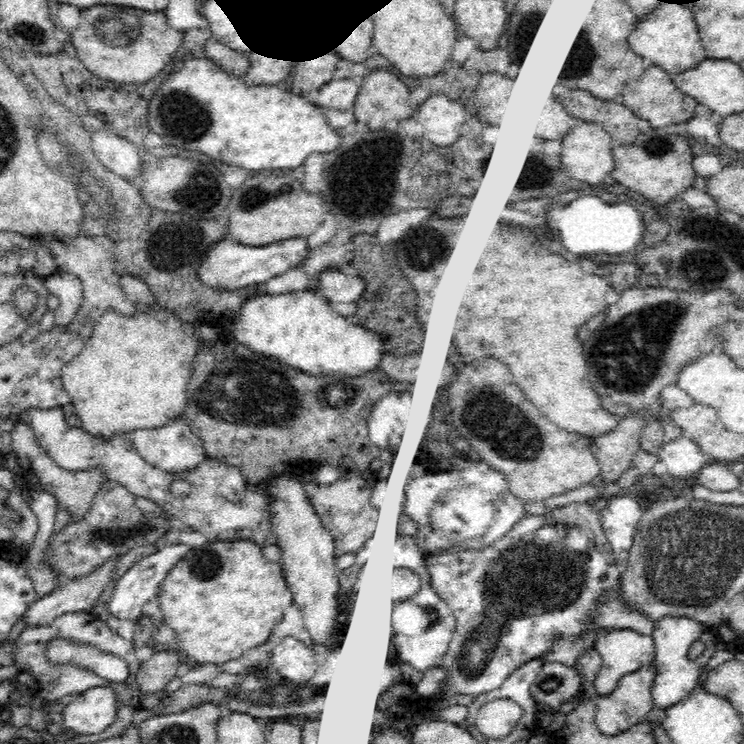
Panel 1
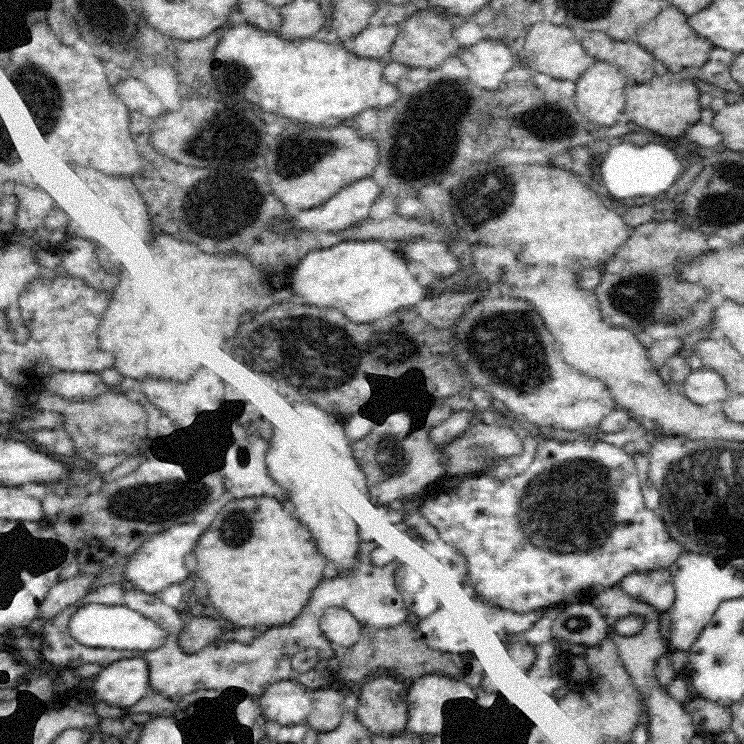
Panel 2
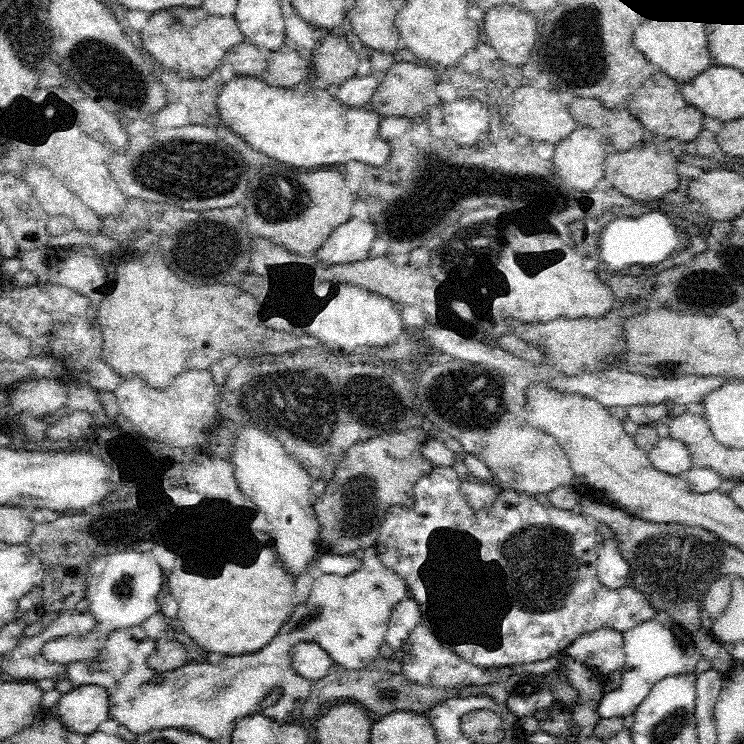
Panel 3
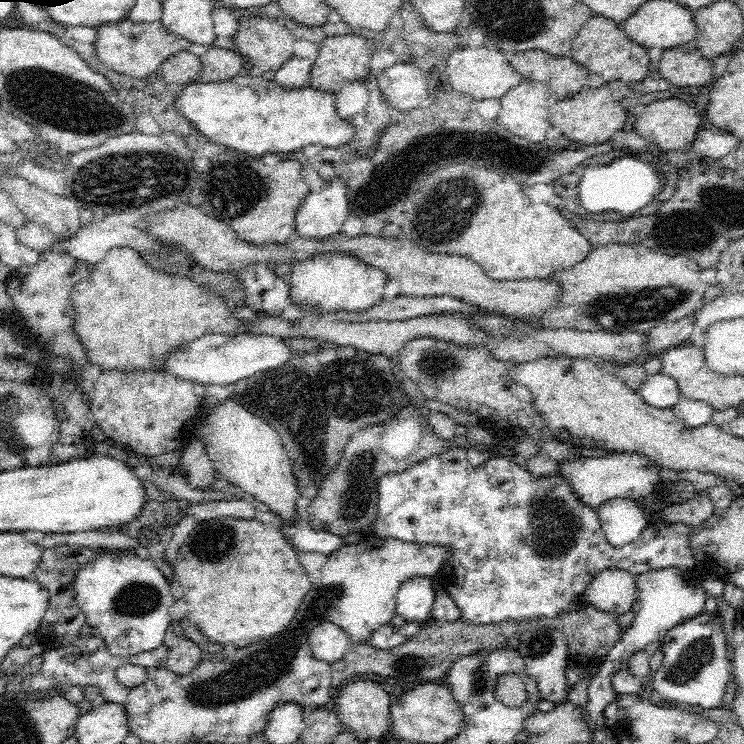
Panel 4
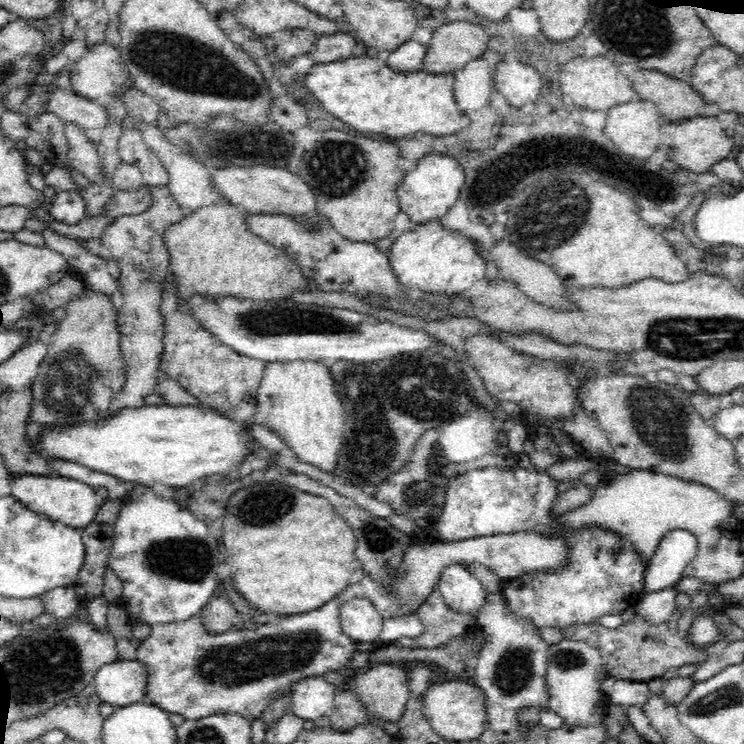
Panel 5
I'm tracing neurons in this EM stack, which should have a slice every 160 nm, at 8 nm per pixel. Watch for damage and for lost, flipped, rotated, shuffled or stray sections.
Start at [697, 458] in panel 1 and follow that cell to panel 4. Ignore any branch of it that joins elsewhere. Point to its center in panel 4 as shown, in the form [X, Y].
[659, 391]

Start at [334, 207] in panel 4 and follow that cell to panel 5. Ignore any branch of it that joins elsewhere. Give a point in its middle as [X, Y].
[436, 183]

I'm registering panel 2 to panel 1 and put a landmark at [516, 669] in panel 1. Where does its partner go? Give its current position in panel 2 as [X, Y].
[538, 614]

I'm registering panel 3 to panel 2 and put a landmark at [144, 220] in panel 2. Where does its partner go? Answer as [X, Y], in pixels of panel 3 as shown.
[121, 261]

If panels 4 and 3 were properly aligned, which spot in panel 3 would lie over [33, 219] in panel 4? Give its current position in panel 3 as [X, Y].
[76, 194]

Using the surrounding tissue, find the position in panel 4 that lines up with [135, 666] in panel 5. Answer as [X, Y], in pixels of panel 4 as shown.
[106, 709]

